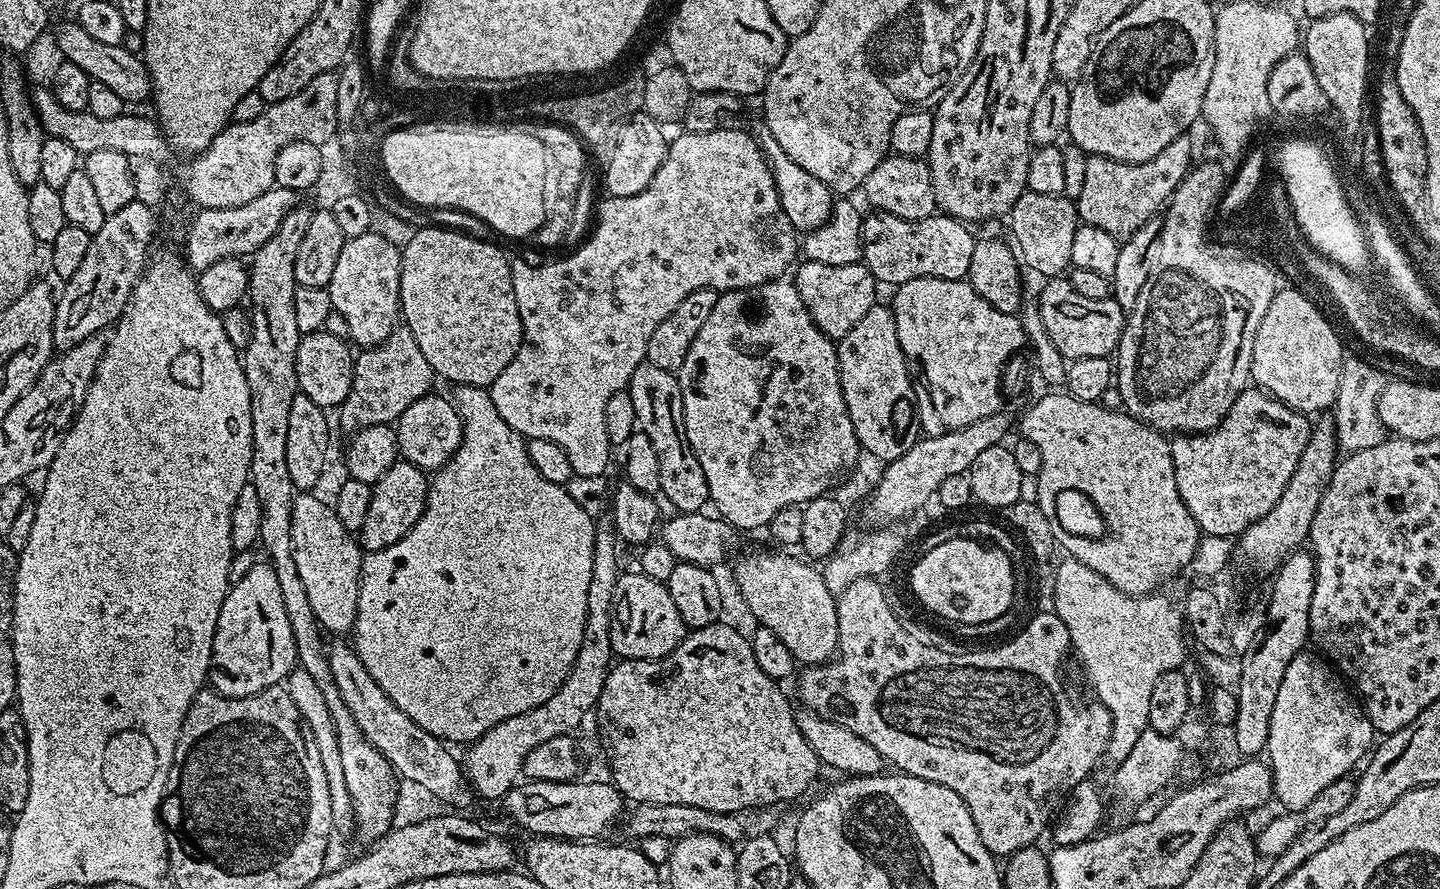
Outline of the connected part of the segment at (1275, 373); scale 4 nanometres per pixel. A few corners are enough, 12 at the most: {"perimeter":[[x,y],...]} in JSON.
{"perimeter":[[1281,287],[1254,338],[1251,379],[1295,412],[1335,405],[1346,351]]}

